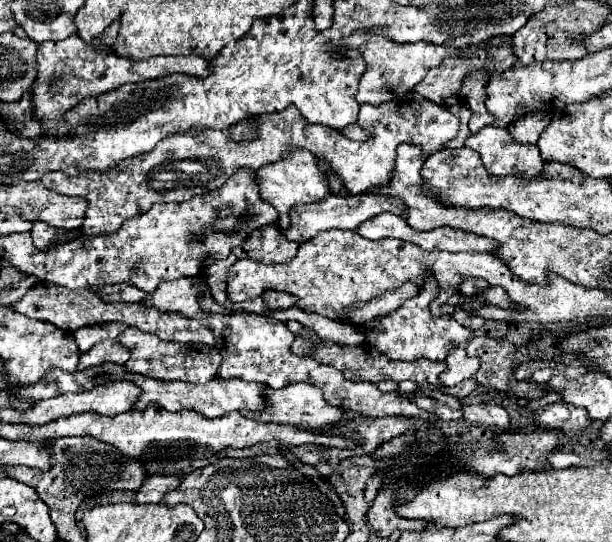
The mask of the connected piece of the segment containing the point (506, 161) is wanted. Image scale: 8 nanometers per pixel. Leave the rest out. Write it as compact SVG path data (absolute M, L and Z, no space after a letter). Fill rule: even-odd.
M483 127L465 141L475 149L491 175L519 175L533 177L543 171L543 159L537 145L519 145L507 135L507 129Z

